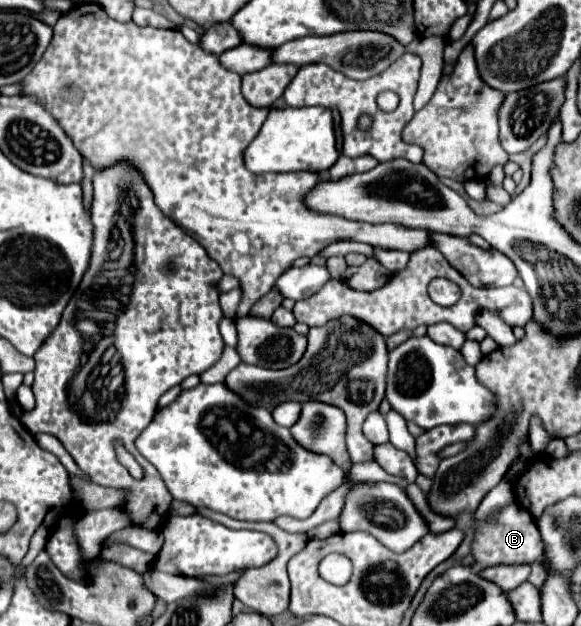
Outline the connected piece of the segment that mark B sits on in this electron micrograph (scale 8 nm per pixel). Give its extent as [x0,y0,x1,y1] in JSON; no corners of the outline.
[473,504,543,566]

